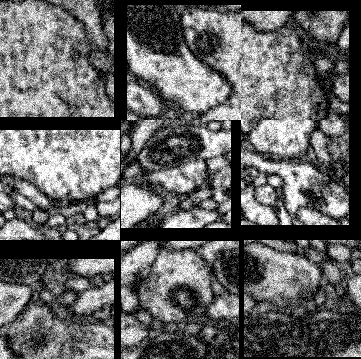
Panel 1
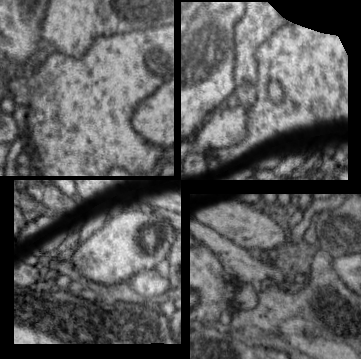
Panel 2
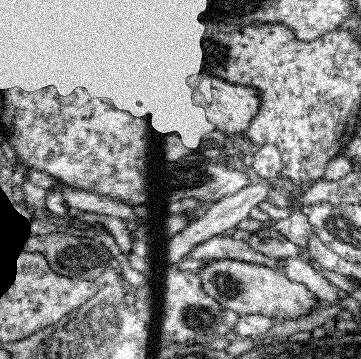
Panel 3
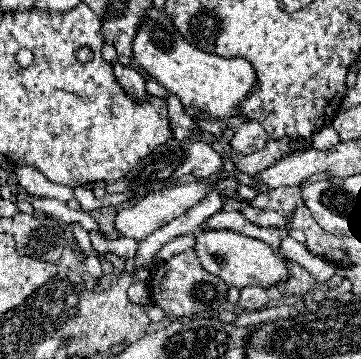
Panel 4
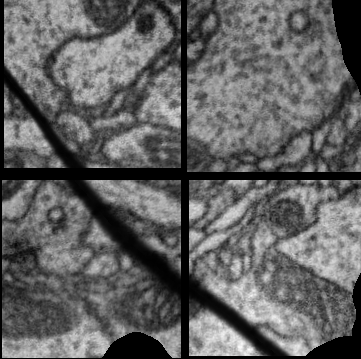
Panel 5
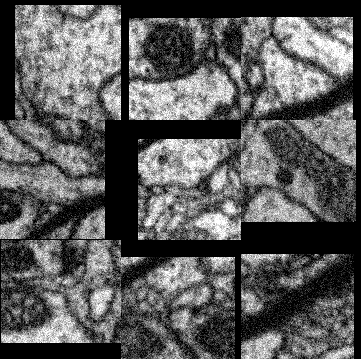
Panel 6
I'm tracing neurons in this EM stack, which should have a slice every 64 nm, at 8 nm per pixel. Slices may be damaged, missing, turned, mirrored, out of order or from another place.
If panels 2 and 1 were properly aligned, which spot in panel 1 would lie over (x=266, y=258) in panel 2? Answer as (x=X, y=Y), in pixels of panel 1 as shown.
(x=105, y=279)

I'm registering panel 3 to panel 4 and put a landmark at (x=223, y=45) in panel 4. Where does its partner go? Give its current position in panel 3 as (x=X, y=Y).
(x=236, y=69)

